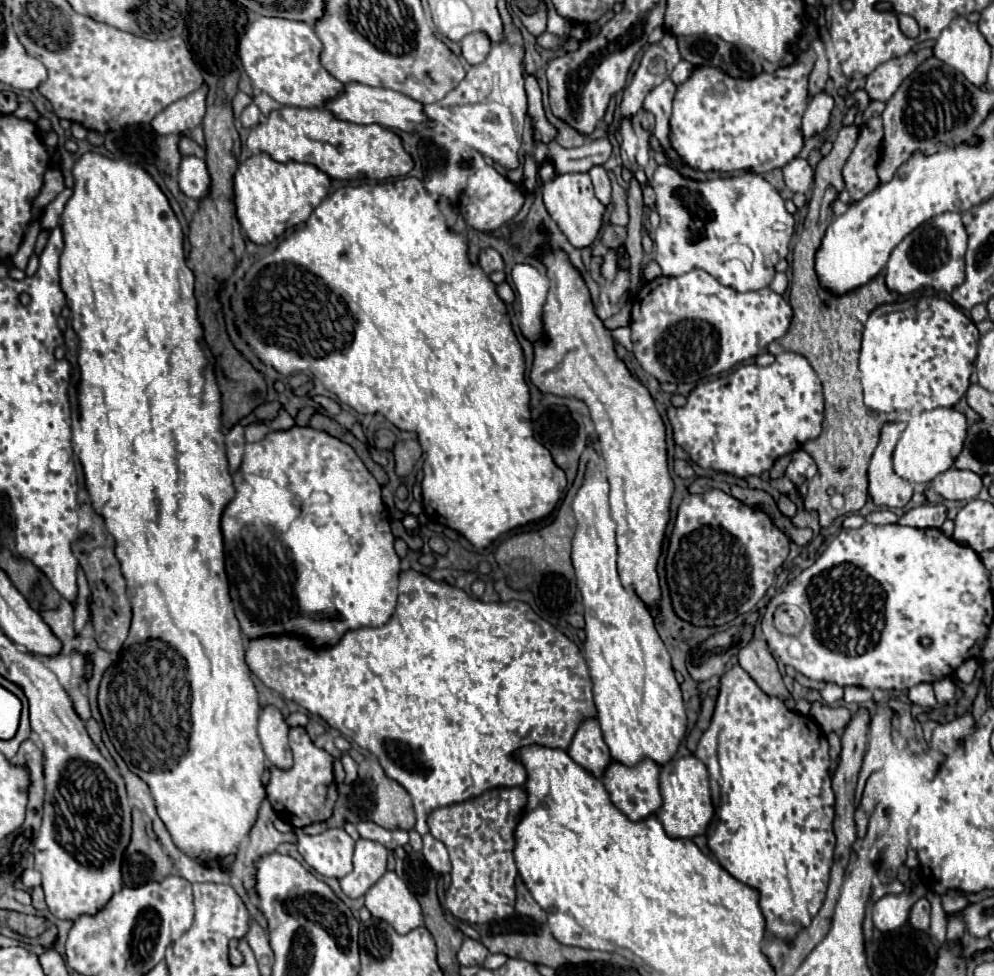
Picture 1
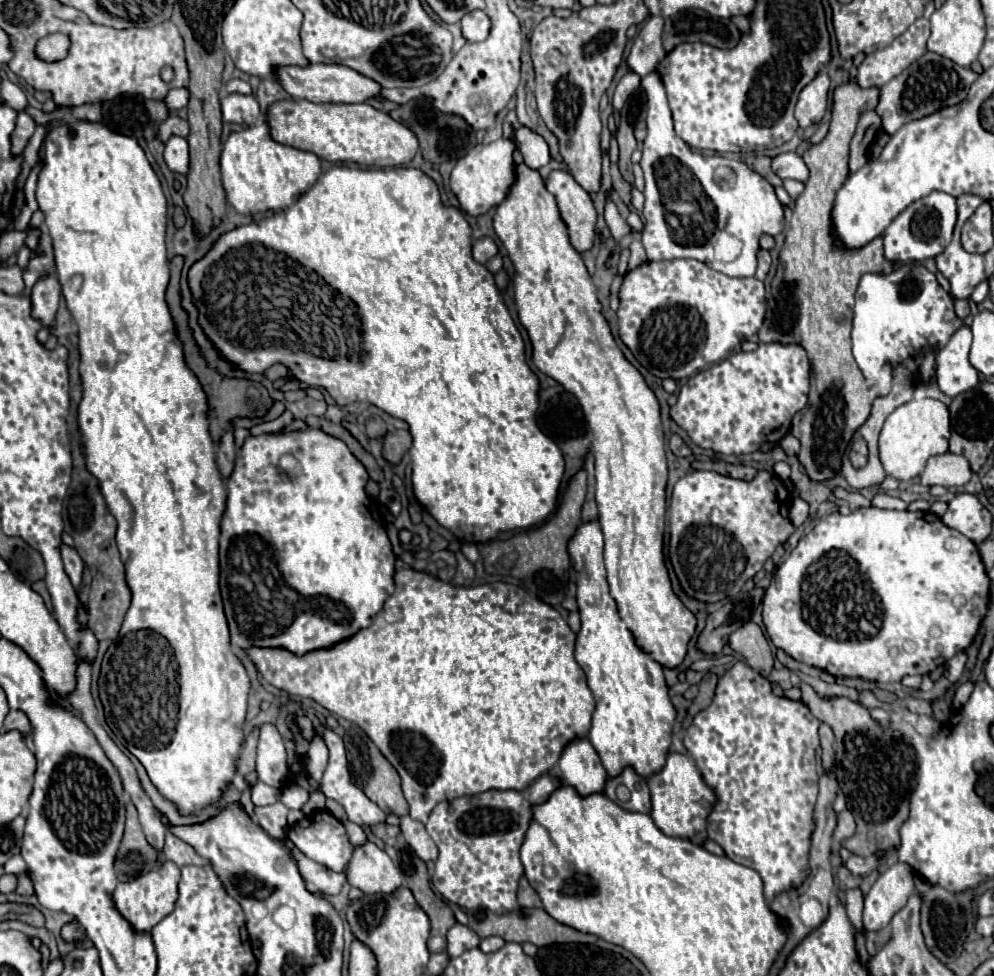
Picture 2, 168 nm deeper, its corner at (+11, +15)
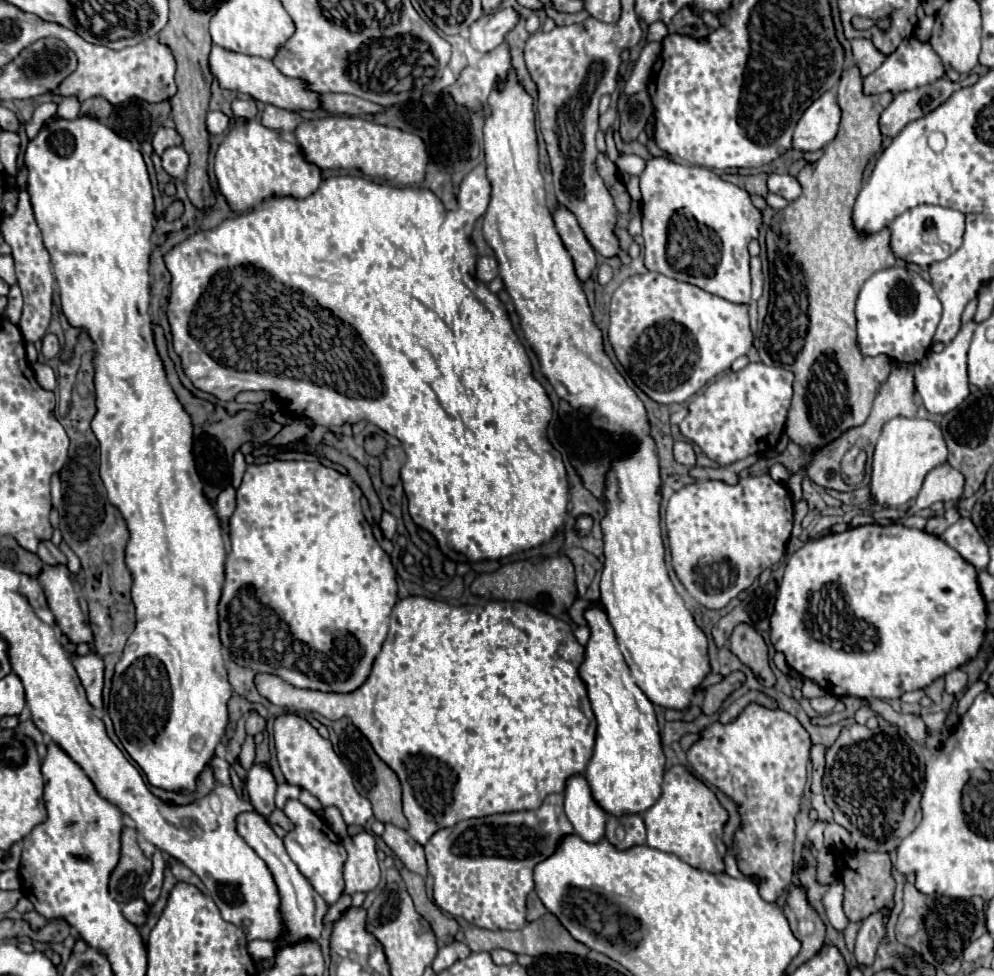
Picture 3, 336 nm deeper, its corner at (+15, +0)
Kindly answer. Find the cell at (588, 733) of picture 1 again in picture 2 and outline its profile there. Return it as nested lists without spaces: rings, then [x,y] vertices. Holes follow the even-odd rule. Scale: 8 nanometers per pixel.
[[[576,738],[564,748],[558,760],[558,770],[564,782],[572,784],[584,796],[602,792],[608,778],[602,760],[588,738]]]

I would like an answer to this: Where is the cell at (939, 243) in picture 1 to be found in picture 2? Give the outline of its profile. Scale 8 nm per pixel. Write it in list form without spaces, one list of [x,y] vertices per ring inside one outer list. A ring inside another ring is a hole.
[[[932,192],[916,202],[912,202],[904,212],[900,212],[884,232],[884,258],[892,264],[922,262],[936,258],[952,240],[956,224],[956,198],[946,192]]]

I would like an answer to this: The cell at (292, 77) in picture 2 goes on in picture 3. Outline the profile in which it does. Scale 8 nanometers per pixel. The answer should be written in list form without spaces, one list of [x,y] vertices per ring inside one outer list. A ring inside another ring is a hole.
[[[212,43],[212,51],[208,55],[208,67],[222,89],[246,93],[256,101],[270,103],[270,105],[276,105],[276,107],[288,109],[288,111],[320,109],[318,95],[312,95],[312,91],[304,91],[304,83],[296,83],[296,79],[284,79],[284,75],[280,75],[280,71],[276,71],[272,61],[268,61],[268,59],[234,53],[230,49],[224,49],[224,47]]]

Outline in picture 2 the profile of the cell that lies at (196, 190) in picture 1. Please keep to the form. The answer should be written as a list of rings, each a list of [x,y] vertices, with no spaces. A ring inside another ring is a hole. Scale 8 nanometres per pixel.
[[[172,136],[166,142],[164,160],[166,160],[166,164],[168,164],[168,168],[172,172],[186,174],[190,170],[190,162],[188,162],[188,142],[184,138],[180,138],[180,136]]]

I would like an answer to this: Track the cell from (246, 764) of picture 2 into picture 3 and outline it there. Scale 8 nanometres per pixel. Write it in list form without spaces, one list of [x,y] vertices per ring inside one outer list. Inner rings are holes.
[[[252,711],[246,719],[246,733],[256,735],[258,731],[264,731],[264,729],[266,729],[266,719],[260,717],[256,711]]]

